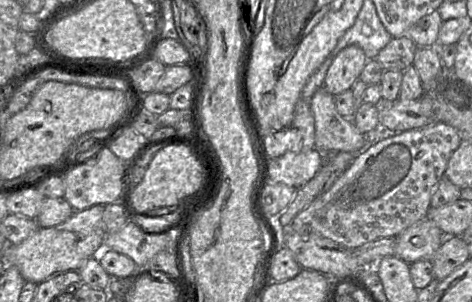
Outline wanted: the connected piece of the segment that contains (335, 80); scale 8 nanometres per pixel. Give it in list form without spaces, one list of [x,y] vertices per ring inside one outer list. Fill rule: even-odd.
[[[357,45],[342,49],[330,65],[323,87],[333,96],[351,89],[368,61],[364,51]]]

